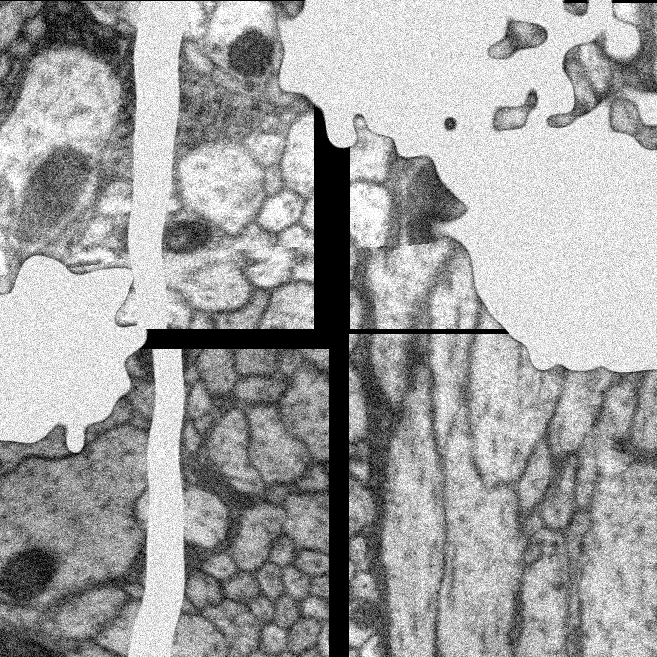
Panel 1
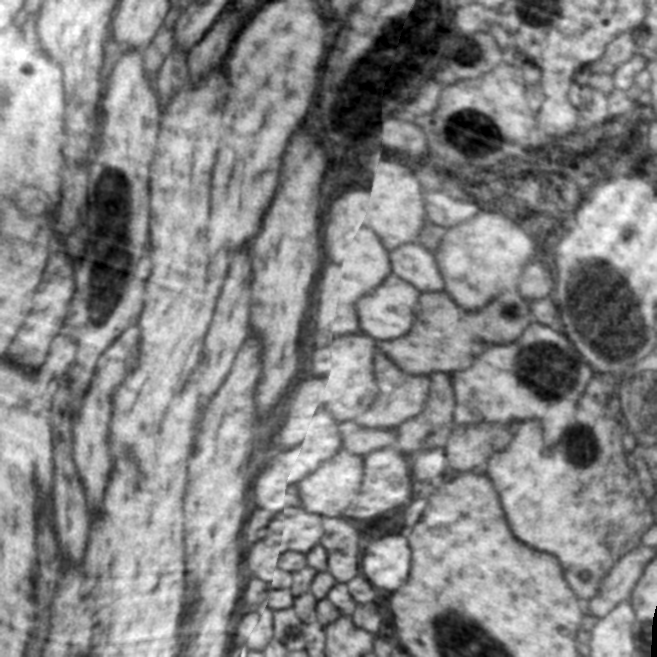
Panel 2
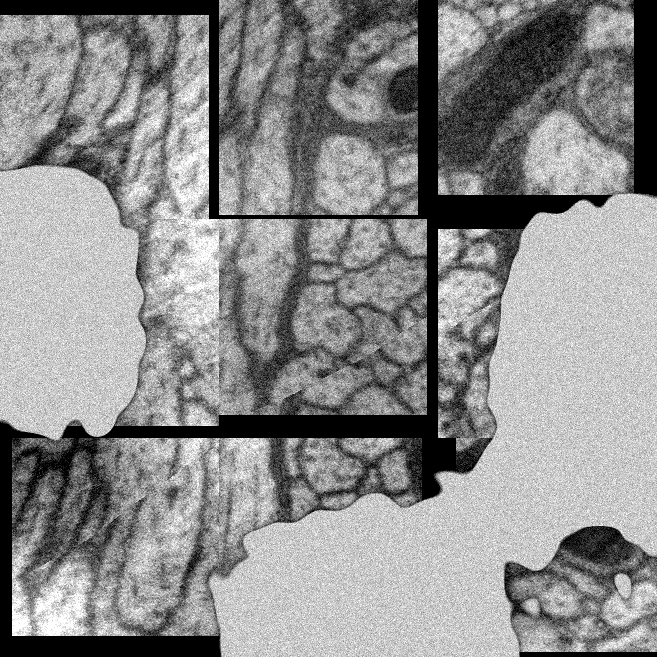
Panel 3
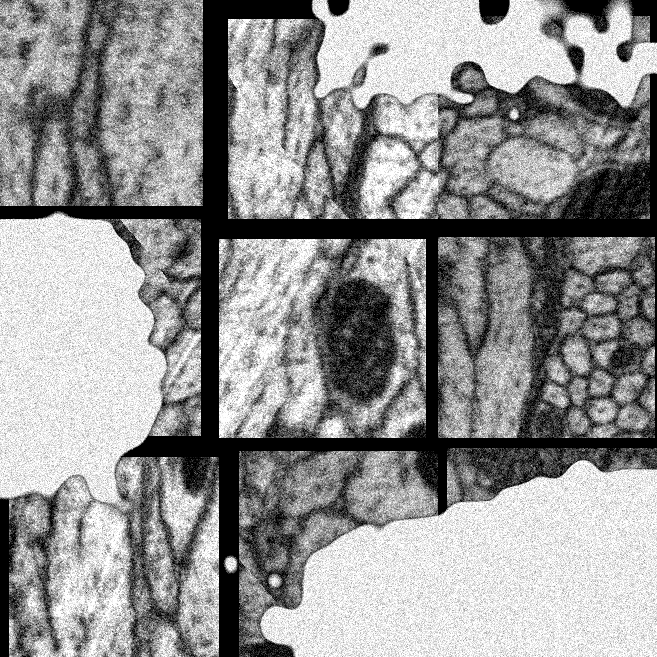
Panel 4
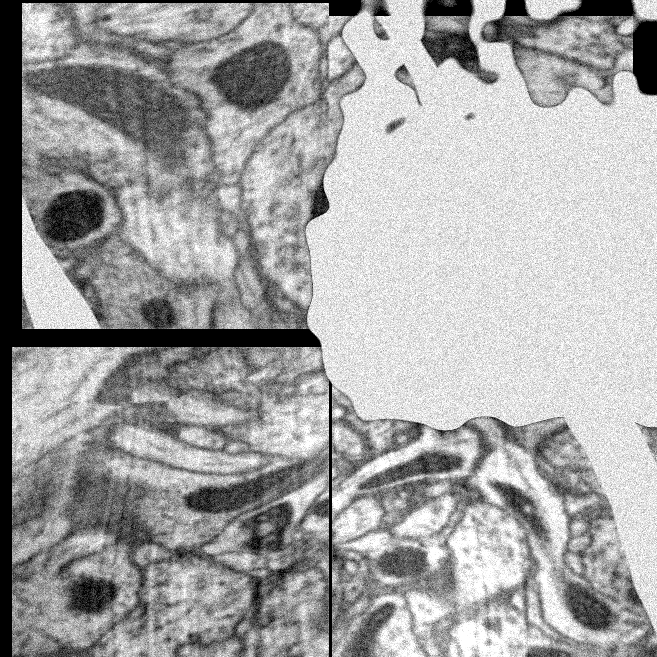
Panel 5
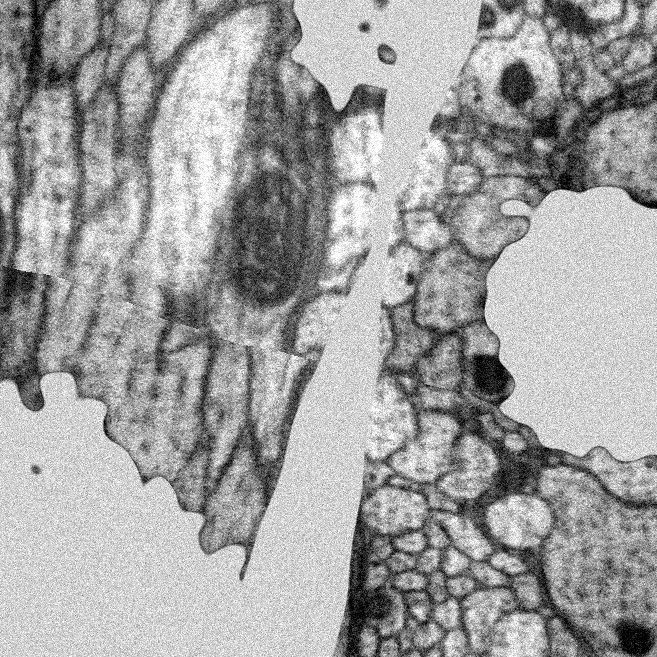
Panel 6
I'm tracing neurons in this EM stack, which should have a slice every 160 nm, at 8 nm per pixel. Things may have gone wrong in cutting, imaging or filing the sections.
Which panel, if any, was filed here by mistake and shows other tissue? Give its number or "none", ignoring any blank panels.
5

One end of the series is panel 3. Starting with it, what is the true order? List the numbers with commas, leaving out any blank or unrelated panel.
3, 4, 2, 1, 6

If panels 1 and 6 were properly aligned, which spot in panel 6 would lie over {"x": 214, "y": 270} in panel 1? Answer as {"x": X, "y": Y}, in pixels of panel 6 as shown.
{"x": 438, "y": 286}

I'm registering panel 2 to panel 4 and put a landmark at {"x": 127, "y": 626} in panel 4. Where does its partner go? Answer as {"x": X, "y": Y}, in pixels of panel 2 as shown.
{"x": 33, "y": 509}

